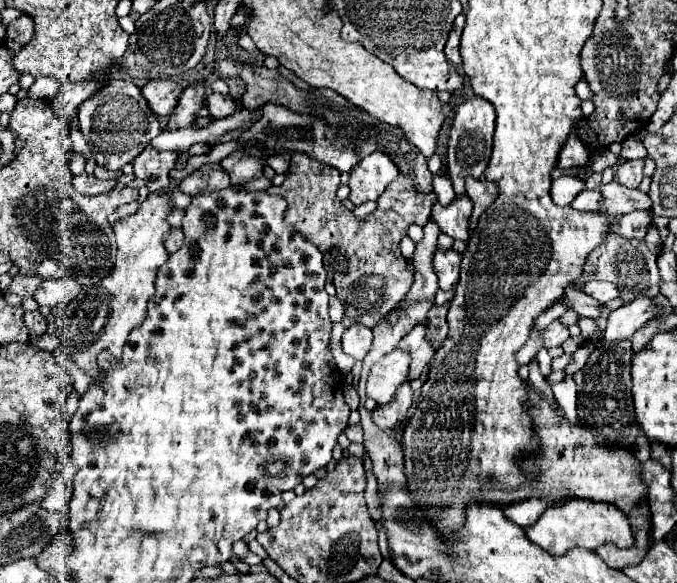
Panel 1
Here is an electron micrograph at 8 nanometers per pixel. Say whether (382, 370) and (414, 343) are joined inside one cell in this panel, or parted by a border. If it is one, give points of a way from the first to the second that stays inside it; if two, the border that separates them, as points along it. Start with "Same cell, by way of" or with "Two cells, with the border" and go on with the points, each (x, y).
Two cells, with the border (398, 348), (408, 351), (410, 353), (411, 360), (409, 374), (407, 376), (408, 382)

